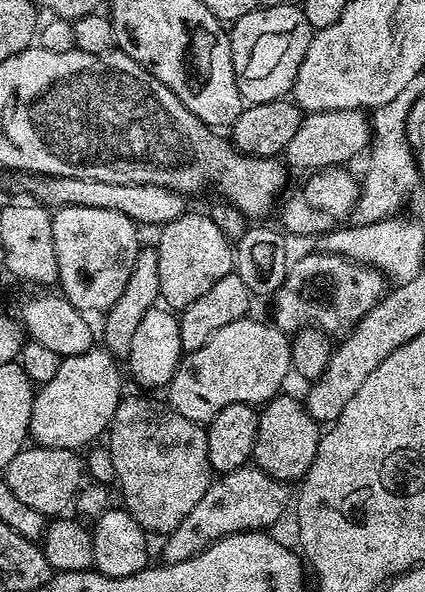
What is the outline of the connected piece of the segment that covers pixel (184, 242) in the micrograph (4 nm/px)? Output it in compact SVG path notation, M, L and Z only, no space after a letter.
M185 211L183 216L174 218L174 222L163 225L159 232L160 241L154 244L158 254L158 286L160 300L169 309L183 310L190 306L190 302L202 298L214 282L226 278L226 274L234 270L233 245L203 211Z

